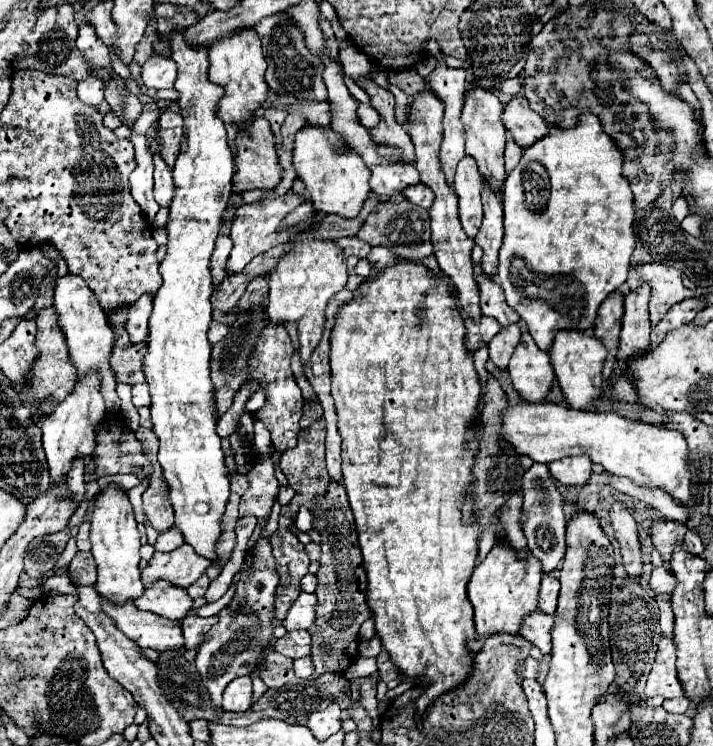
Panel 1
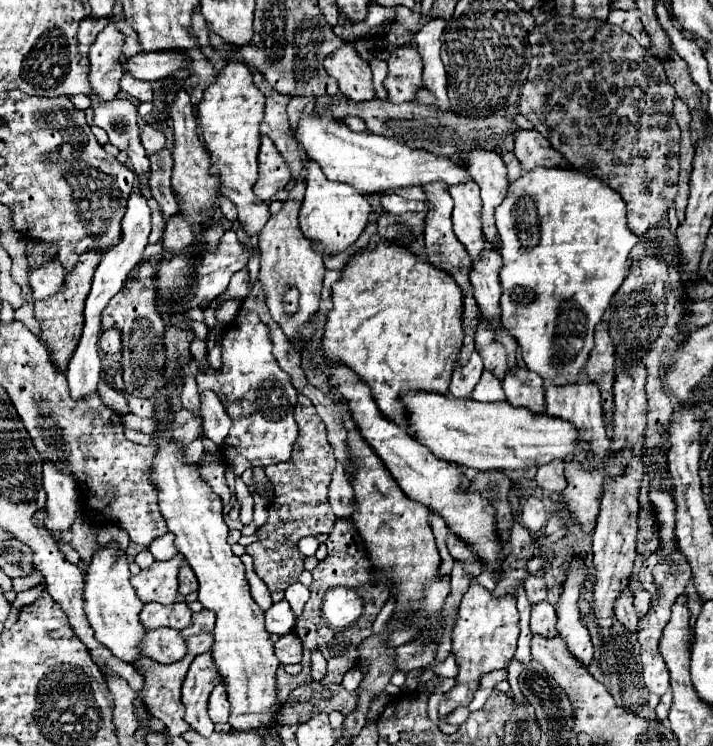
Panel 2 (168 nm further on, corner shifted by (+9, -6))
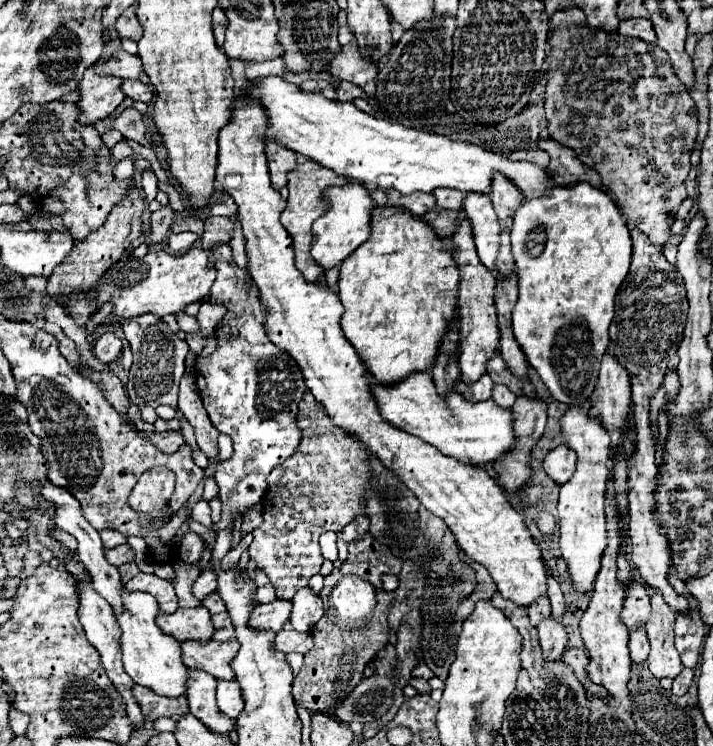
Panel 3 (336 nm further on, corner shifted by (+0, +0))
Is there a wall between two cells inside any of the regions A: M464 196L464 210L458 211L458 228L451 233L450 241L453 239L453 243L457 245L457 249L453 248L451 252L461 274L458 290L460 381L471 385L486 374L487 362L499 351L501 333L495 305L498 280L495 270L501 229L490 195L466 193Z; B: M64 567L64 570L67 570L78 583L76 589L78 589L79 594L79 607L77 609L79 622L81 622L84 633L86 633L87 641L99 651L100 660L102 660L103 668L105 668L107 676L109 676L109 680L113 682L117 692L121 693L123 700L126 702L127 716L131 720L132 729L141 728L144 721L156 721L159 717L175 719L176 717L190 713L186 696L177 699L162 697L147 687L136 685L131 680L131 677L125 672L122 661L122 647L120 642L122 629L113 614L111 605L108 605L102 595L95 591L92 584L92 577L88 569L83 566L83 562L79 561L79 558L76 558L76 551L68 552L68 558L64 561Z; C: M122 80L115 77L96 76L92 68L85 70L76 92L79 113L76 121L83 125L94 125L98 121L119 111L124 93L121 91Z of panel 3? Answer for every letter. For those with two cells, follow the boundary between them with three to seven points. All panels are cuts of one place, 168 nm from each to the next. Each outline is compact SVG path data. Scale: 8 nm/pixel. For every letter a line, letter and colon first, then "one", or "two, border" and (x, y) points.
A: two, border (464, 209), (466, 219), (471, 227), (477, 256), (488, 268), (494, 271)
B: two, border (135, 684), (132, 687), (131, 694), (140, 708), (144, 720)
C: one

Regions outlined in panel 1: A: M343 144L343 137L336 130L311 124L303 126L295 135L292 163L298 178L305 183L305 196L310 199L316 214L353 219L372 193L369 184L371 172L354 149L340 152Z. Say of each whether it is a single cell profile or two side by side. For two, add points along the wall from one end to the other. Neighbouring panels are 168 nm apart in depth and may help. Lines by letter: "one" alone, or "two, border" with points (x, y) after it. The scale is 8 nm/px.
A: one

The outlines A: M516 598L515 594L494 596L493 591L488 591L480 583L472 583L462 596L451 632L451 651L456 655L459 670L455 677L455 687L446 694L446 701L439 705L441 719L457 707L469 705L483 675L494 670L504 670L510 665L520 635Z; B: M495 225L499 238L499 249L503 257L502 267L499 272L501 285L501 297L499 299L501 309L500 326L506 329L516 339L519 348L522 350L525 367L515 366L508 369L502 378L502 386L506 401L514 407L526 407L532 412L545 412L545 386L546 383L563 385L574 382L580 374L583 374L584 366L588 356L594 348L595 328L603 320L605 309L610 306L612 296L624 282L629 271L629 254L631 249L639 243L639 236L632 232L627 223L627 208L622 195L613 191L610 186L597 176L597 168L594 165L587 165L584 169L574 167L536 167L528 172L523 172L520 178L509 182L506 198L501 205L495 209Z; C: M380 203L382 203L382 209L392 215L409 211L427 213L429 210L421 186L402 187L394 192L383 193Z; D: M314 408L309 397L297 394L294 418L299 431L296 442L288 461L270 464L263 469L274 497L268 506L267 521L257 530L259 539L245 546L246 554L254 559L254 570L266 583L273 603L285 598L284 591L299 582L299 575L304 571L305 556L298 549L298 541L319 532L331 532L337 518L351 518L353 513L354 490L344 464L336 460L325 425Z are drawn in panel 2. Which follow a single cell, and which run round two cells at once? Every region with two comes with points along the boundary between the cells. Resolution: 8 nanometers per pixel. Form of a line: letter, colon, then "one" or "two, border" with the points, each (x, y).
A: one
B: two, border (525, 367), (536, 372), (545, 383)
C: two, border (393, 192), (409, 199), (425, 202)
D: two, border (336, 460), (330, 472), (326, 495), (329, 507), (336, 518)

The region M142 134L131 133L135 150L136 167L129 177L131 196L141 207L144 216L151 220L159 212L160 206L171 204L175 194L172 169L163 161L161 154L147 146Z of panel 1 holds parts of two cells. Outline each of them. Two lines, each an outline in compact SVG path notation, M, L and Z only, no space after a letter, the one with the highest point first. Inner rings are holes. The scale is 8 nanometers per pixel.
M131 133L135 150L136 167L129 177L131 196L141 207L144 216L151 220L159 212L160 205L154 198L154 164L152 150L147 146L147 139L142 134Z
M153 151L152 158L154 164L154 198L160 206L168 206L175 194L172 169L169 169L160 153Z

